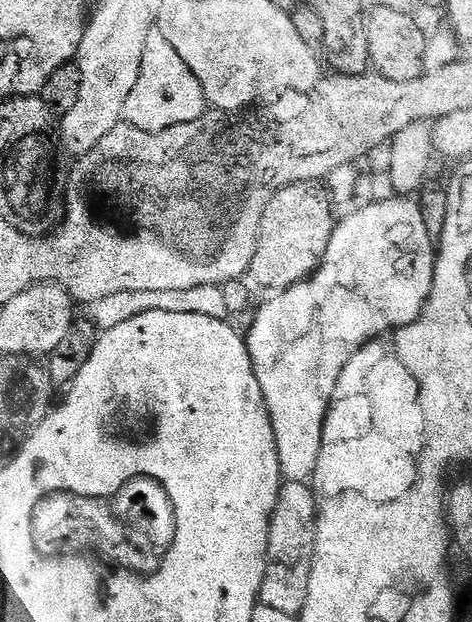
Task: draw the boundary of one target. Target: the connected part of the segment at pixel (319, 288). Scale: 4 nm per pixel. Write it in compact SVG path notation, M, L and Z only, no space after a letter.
M396 197L389 201L383 201L382 203L376 201L372 203L366 203L364 205L358 206L358 208L358 211L351 212L350 215L342 221L342 223L340 220L340 222L338 222L336 226L334 226L333 232L331 233L331 245L327 245L327 253L323 257L323 261L319 265L319 269L316 271L316 273L310 279L303 280L303 282L301 282L299 285L295 285L294 287L292 287L291 289L287 289L286 291L276 292L276 294L274 294L272 297L269 297L269 300L267 300L266 303L258 309L257 316L255 316L253 319L253 324L250 325L249 331L247 330L249 356L251 357L251 361L253 362L255 377L259 381L259 389L263 393L265 404L267 405L269 416L271 417L271 425L273 426L273 432L275 433L277 452L279 453L279 461L281 462L281 473L282 476L284 476L284 478L290 483L309 483L315 477L315 465L319 465L319 449L323 449L323 425L325 424L325 418L327 417L329 406L331 405L331 401L333 400L335 385L339 385L339 376L343 374L343 368L345 368L345 366L347 365L347 361L351 361L351 357L355 357L355 353L359 353L359 349L363 349L364 347L366 347L367 344L371 342L371 340L382 338L383 336L390 334L394 330L406 327L409 324L416 323L417 319L422 313L422 309L425 307L426 301L429 299L431 285L434 281L434 265L436 263L437 251L431 243L430 234L427 233L426 222L423 221L423 213L421 212L421 205L416 198Z

